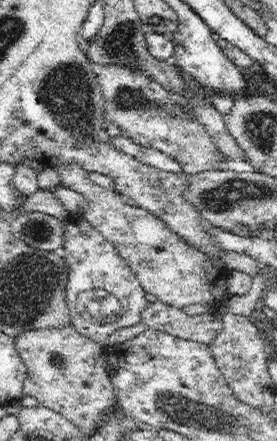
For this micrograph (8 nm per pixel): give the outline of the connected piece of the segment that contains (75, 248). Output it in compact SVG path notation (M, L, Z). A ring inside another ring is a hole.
M78 219L78 221L74 221L74 223L67 223L67 229L66 229L66 237L65 242L63 243L62 251L63 252L63 258L67 260L68 268L70 269L68 271L68 285L67 285L67 306L71 310L71 326L82 335L85 335L86 337L89 337L90 339L93 339L94 341L98 342L100 345L106 346L108 344L108 339L110 337L111 333L114 333L115 331L118 331L122 328L130 327L131 325L136 325L138 322L141 321L141 313L146 309L146 306L149 304L149 301L146 300L146 292L144 291L144 288L139 283L139 280L134 276L134 273L131 271L131 268L125 263L125 261L120 258L120 256L116 253L116 248L112 246L112 244L101 237L100 231L96 230L96 228L92 227L88 221L83 219Z

